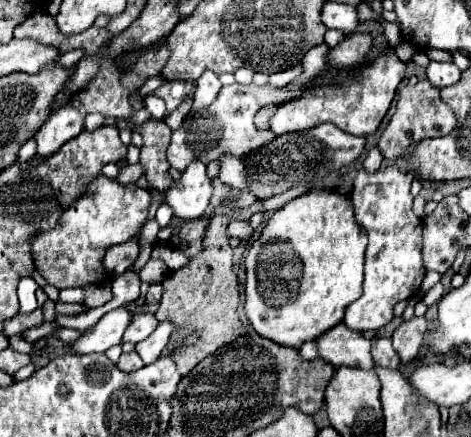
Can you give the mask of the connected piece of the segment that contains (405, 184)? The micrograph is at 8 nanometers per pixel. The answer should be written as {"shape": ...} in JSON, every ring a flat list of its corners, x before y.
{"shape":[[385,165,377,173,361,169,355,177,351,203,355,221,365,229,369,245,365,251,365,281,363,295,345,309,343,323,353,331,381,329,393,319,393,307,417,293,425,277,421,259,423,221,411,211,411,183,415,173,403,173,397,165]]}

